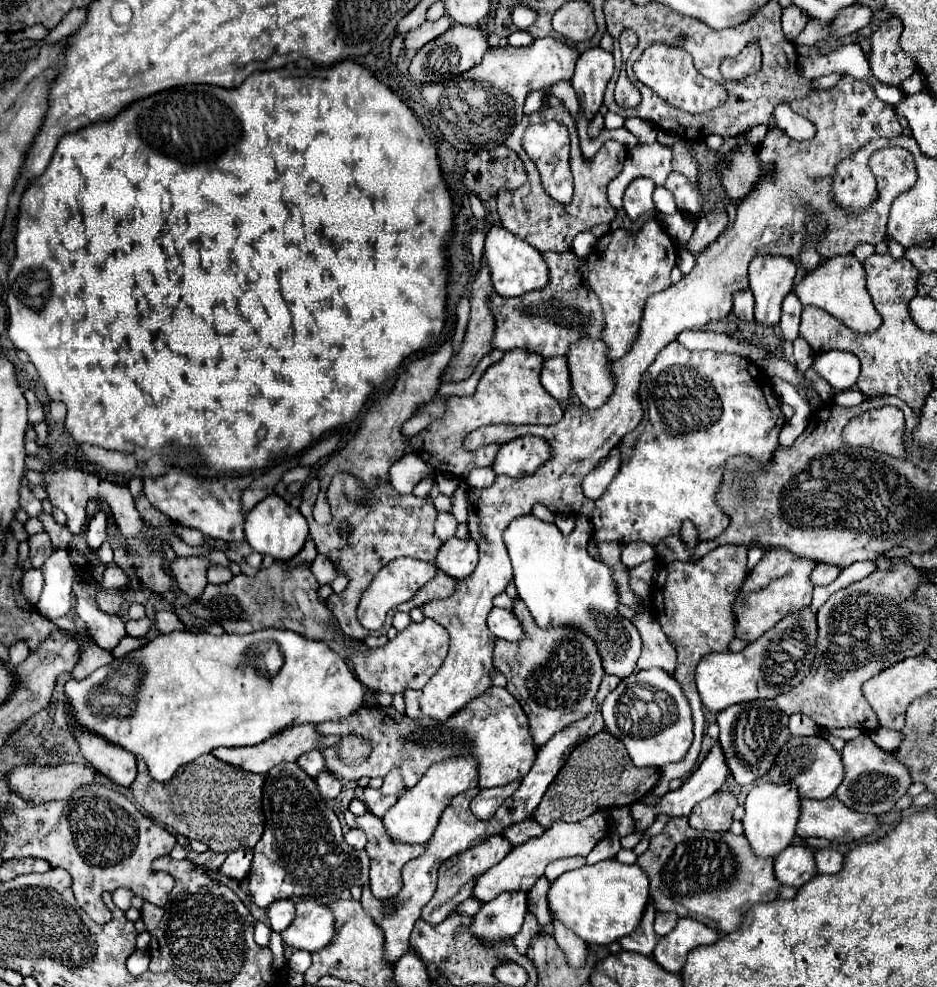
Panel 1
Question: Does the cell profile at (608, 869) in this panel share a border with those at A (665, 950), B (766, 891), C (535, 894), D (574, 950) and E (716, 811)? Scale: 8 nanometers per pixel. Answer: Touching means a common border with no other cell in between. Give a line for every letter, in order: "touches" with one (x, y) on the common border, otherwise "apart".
A: apart
B: touches (647, 877)
C: touches (548, 903)
D: touches (572, 931)
E: apart

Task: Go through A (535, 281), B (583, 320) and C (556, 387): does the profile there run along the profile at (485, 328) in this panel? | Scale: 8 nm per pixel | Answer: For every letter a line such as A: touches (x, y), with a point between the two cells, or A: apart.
A: touches (489, 275)
B: touches (493, 318)
C: apart

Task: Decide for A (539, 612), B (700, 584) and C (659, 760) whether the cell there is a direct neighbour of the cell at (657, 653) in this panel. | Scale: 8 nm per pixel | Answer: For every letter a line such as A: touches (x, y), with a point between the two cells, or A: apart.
A: touches (641, 643)
B: touches (660, 624)
C: touches (658, 668)

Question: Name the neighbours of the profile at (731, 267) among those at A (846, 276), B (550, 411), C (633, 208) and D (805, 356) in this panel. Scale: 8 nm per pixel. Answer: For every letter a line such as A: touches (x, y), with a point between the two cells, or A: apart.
A: touches (836, 255)
B: touches (522, 424)
C: apart
D: apart

